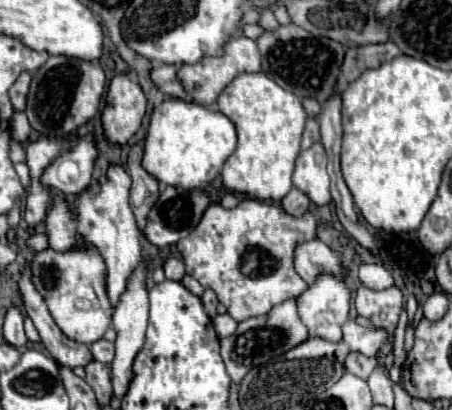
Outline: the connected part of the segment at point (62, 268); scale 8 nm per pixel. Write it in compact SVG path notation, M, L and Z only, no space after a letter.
M79 240L79 246L67 252L57 252L53 248L47 248L43 252L37 252L31 260L31 280L35 284L35 288L39 290L39 294L43 296L55 324L61 328L63 334L67 334L71 340L75 342L83 342L83 344L93 344L97 340L103 338L105 330L111 324L111 316L113 316L113 306L111 300L107 298L107 268L105 262L101 258L101 254L97 252L95 246L83 244Z

